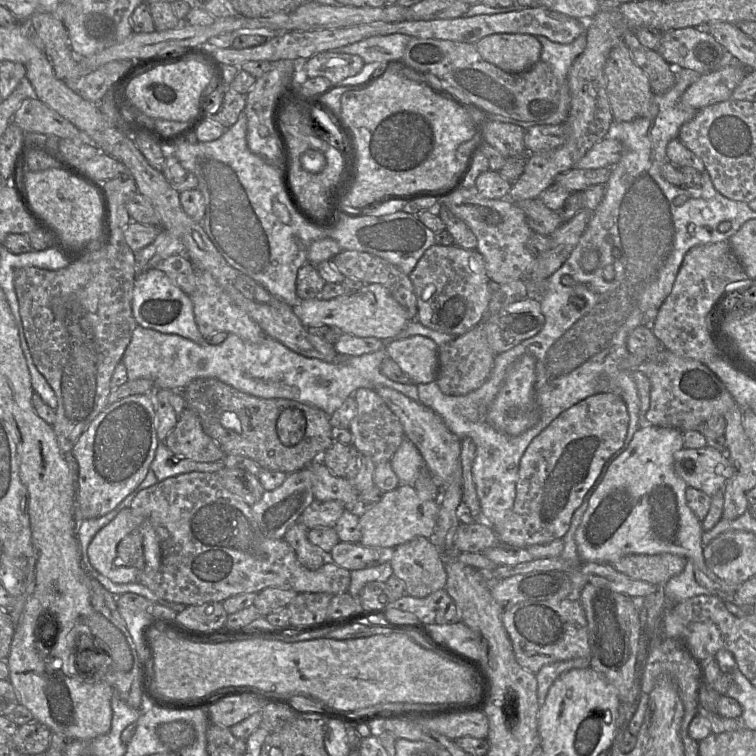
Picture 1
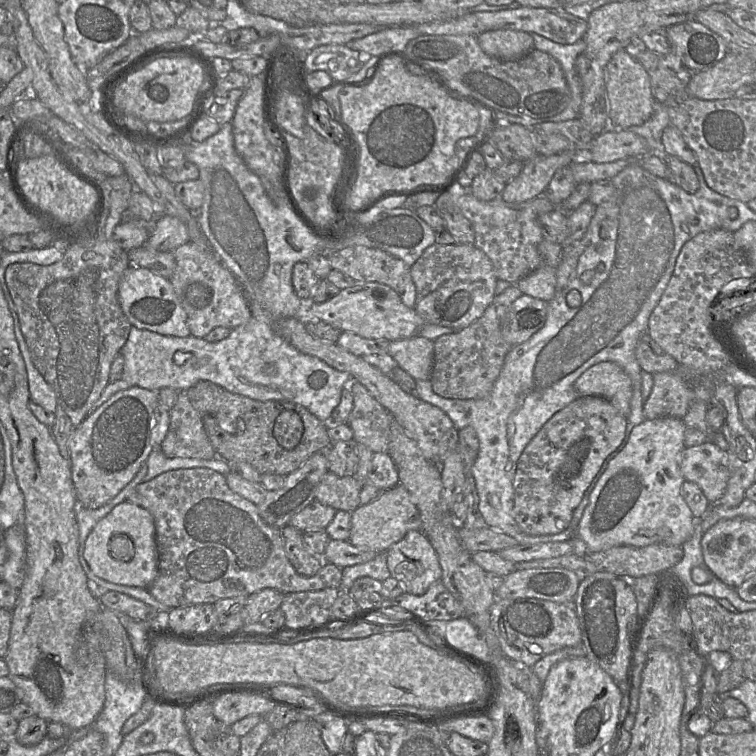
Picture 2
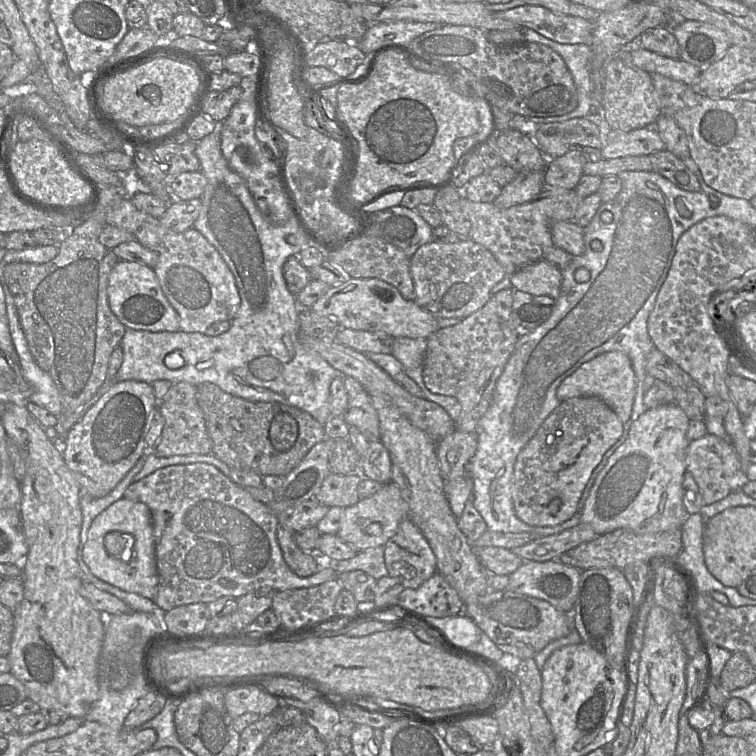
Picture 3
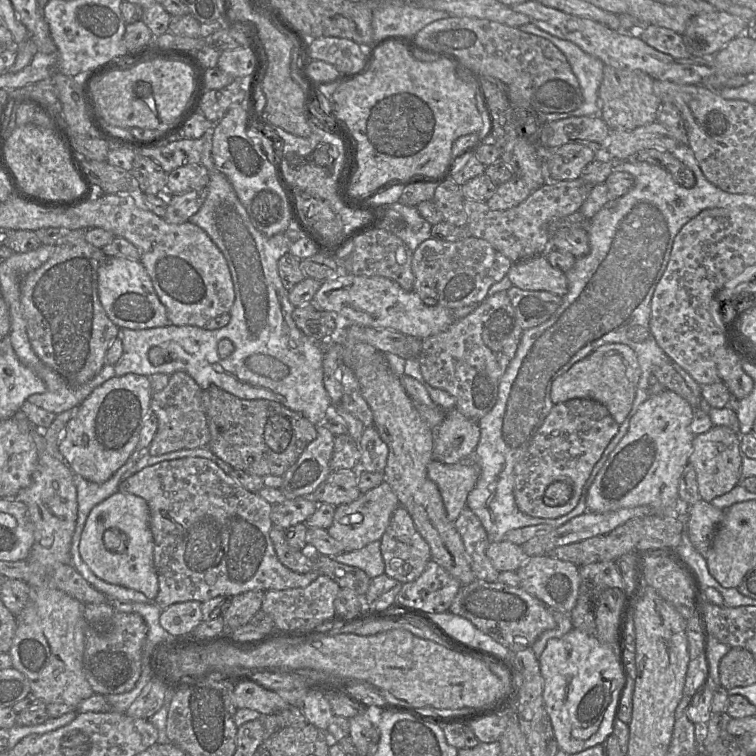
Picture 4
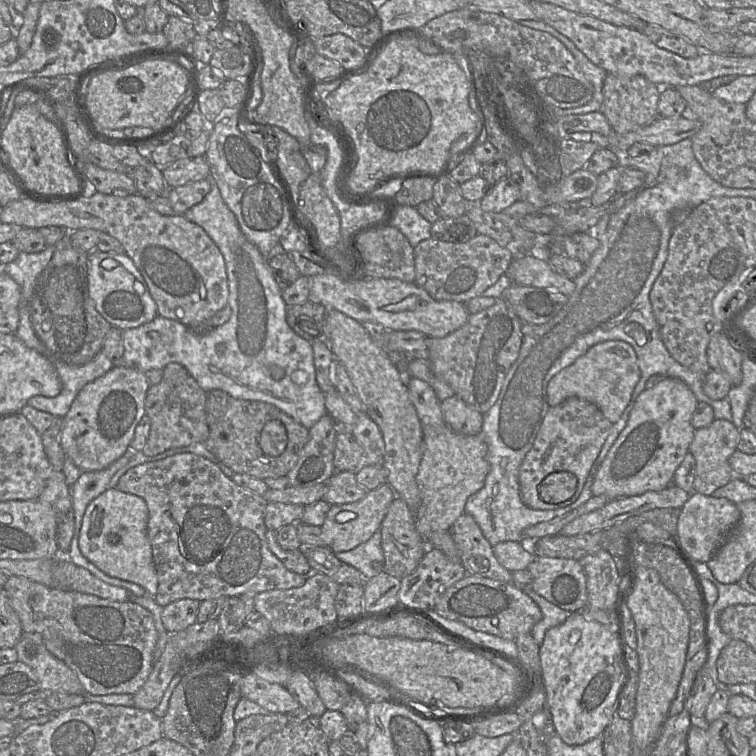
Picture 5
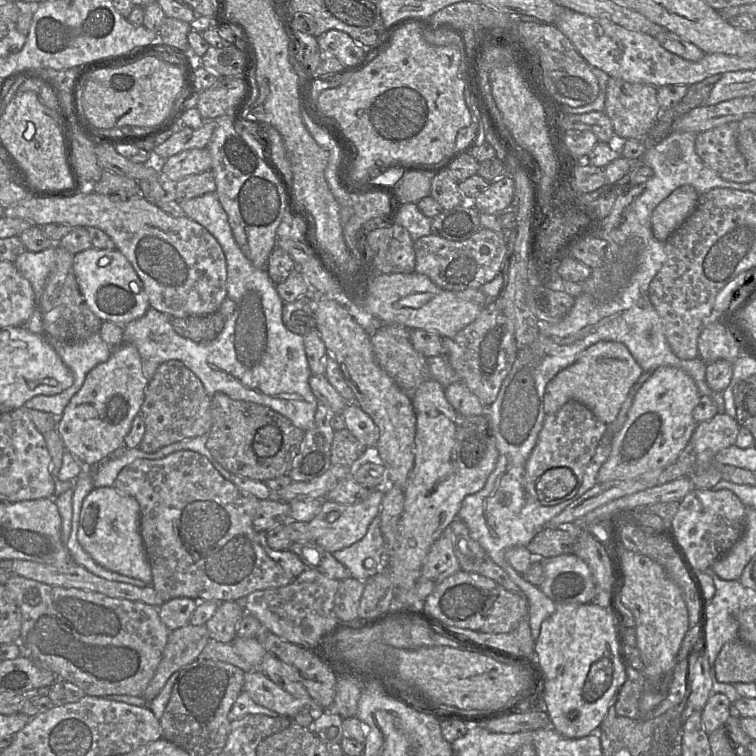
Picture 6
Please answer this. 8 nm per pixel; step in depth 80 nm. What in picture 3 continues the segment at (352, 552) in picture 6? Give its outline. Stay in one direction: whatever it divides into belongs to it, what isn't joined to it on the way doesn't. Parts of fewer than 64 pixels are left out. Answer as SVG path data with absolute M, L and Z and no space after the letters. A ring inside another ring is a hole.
M384 547L369 548L358 552L353 558L332 564L339 575L344 572L360 570L375 580L388 576L384 560Z

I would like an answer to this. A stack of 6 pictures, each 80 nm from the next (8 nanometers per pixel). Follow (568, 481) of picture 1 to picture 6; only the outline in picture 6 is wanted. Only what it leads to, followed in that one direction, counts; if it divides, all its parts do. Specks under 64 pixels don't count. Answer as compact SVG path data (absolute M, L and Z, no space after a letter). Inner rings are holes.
M570 400L557 412L546 415L537 443L526 462L523 479L526 493L543 506L554 506L565 500L577 499L576 494L583 482L585 469L606 430L607 424L600 421L587 406L576 400ZM555 467L570 468L575 474L577 483L567 496L547 499L543 494L538 494L536 484L544 472Z

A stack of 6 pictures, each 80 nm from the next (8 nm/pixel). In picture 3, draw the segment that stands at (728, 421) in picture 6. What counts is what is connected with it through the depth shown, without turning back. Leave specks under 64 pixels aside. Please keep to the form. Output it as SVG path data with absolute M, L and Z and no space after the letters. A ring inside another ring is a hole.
M707 433L700 439L690 441L686 470L692 474L701 491L703 504L707 506L722 500L734 490L740 474L740 461L734 446L728 439L721 439Z

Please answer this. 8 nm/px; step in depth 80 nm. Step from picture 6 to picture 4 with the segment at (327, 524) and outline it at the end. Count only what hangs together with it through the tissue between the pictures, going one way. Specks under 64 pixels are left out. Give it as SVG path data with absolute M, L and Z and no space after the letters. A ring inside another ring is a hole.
M384 481L372 490L361 494L355 501L337 506L333 522L327 532L333 539L342 544L344 552L359 550L374 541L381 540L393 512L399 505L396 494Z

